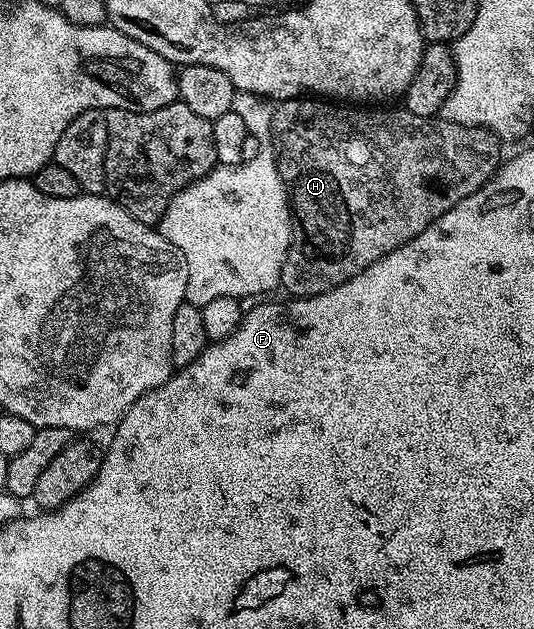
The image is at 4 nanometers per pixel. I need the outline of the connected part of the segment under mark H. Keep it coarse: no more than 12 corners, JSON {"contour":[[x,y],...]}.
{"contour":[[289,97],[280,285],[315,297],[489,181],[487,129]]}

